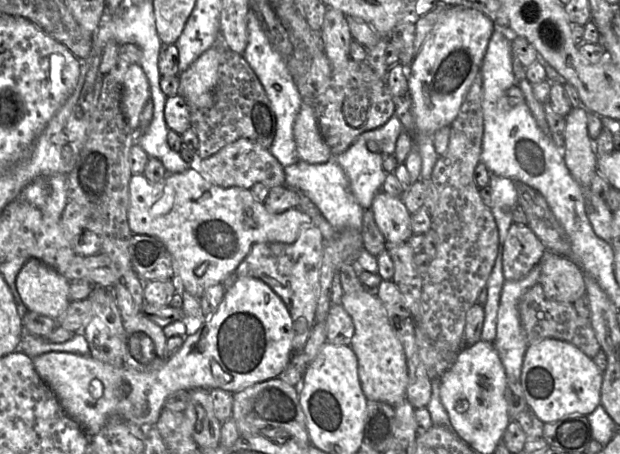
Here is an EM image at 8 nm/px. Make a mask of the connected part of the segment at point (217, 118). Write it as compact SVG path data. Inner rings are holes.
M229 49L221 55L212 106L191 110L190 123L199 140L197 155L200 159L240 138L253 140L269 149L276 133L276 116L263 85L244 57Z

